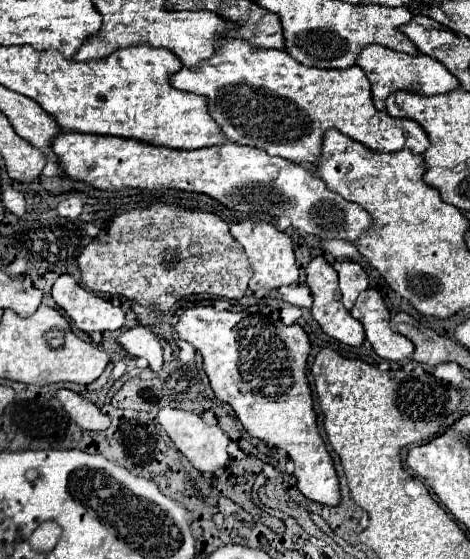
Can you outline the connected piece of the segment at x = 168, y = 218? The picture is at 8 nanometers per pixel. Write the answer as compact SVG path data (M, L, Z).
M155 204L151 208L129 210L101 228L99 236L79 256L81 282L99 294L121 294L127 300L153 308L157 314L173 312L175 306L193 294L211 294L227 300L241 300L253 276L249 260L229 234L229 224L209 212L185 210L171 204Z

